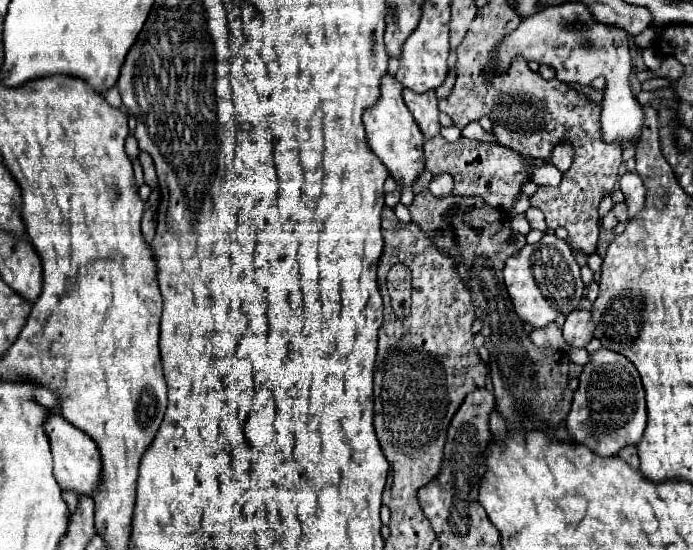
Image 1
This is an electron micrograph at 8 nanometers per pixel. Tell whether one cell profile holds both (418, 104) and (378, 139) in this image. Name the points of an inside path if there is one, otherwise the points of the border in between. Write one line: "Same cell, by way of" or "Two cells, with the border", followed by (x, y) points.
Two cells, with the border (404, 88), (402, 92), (403, 99), (409, 111), (413, 114), (417, 125), (419, 125), (424, 140)

